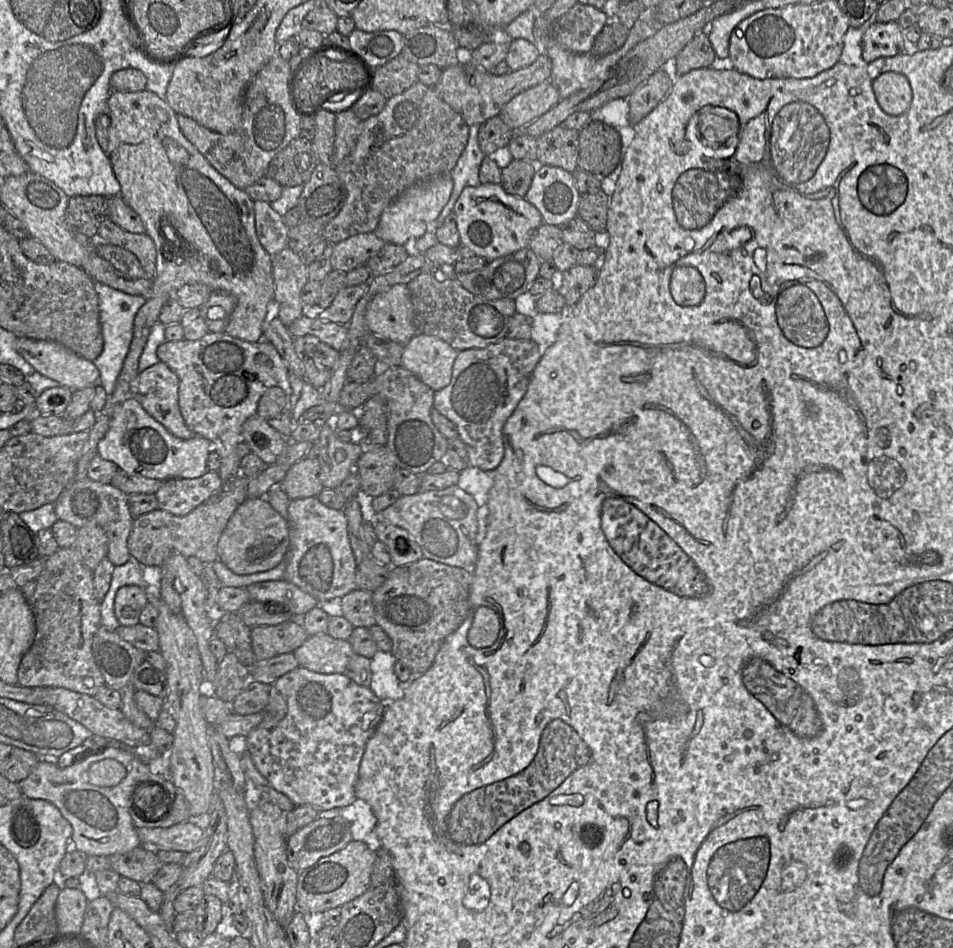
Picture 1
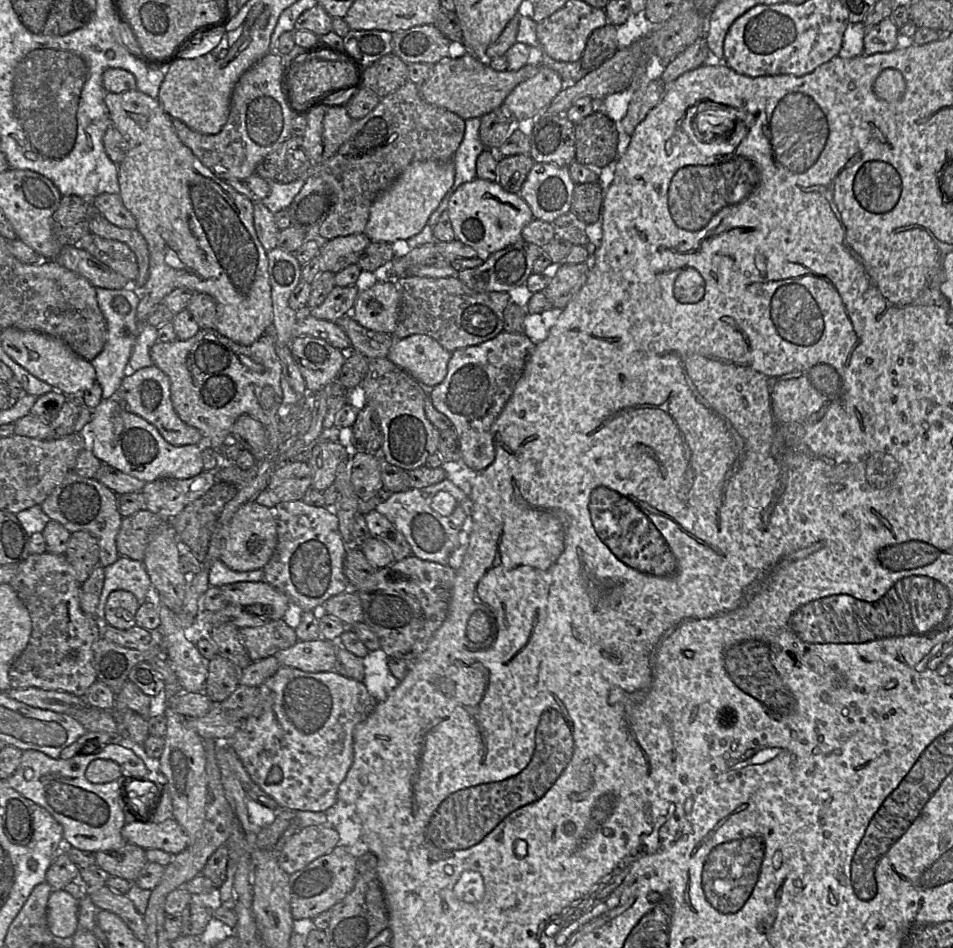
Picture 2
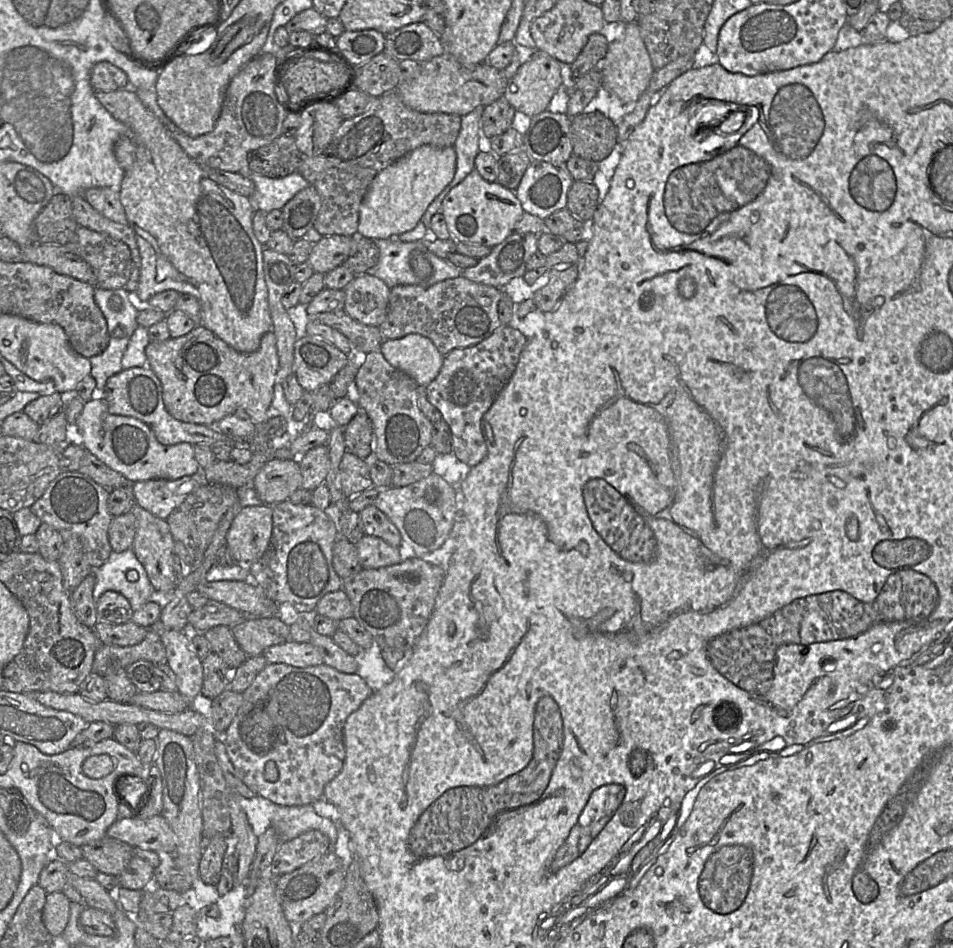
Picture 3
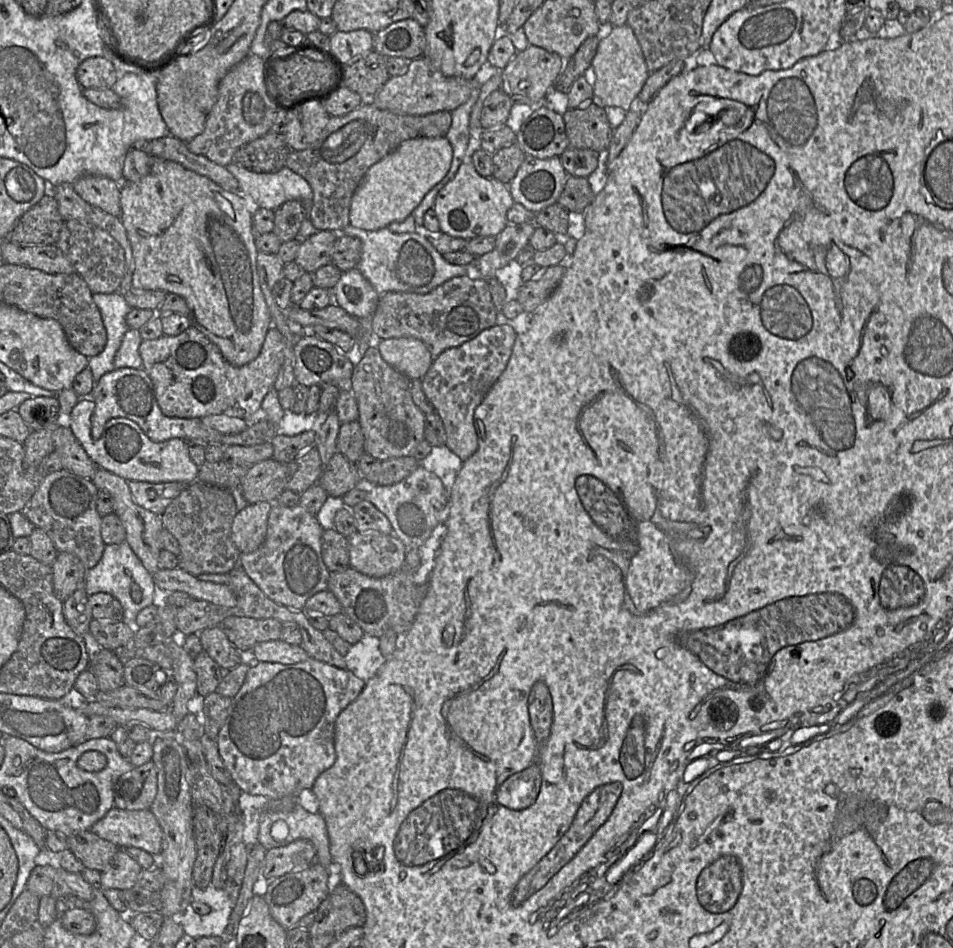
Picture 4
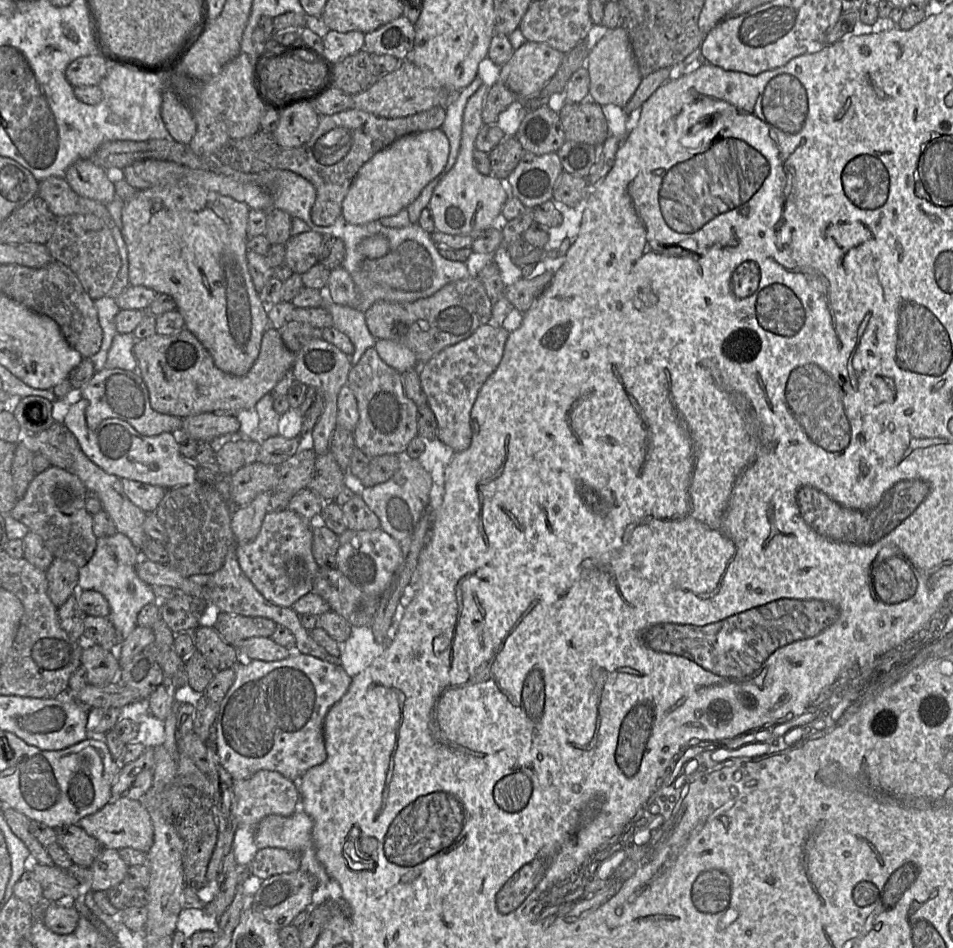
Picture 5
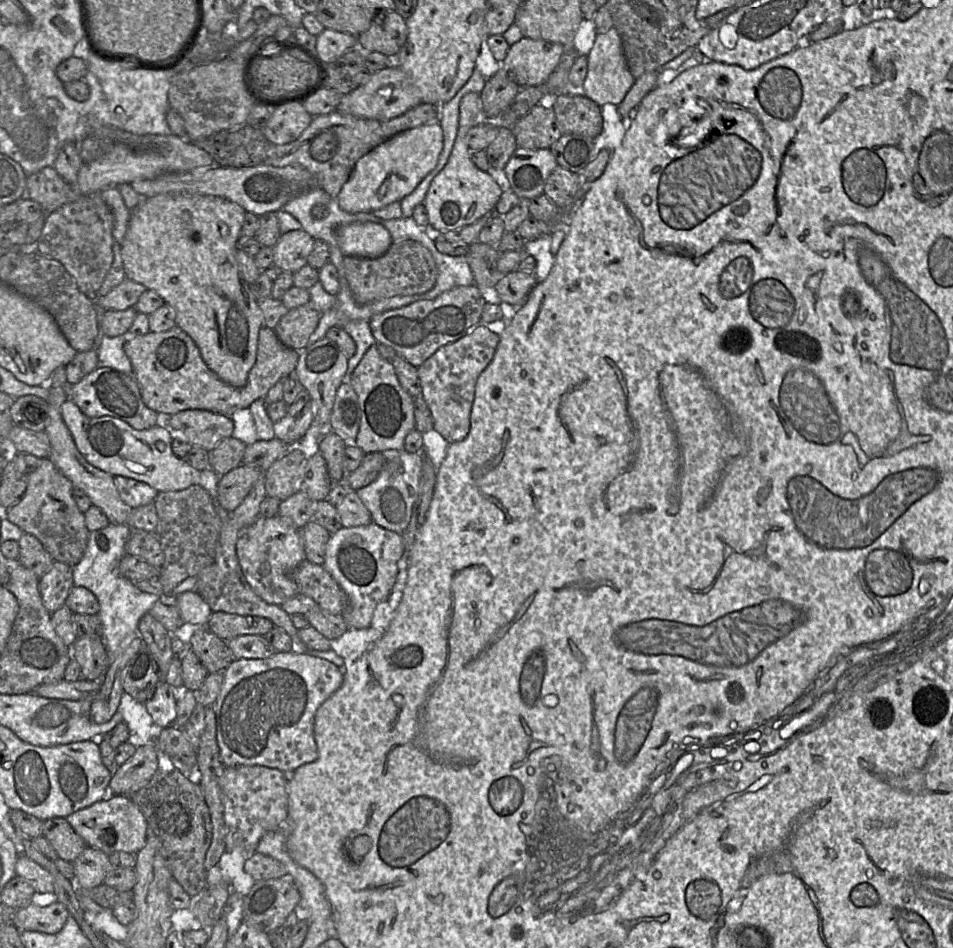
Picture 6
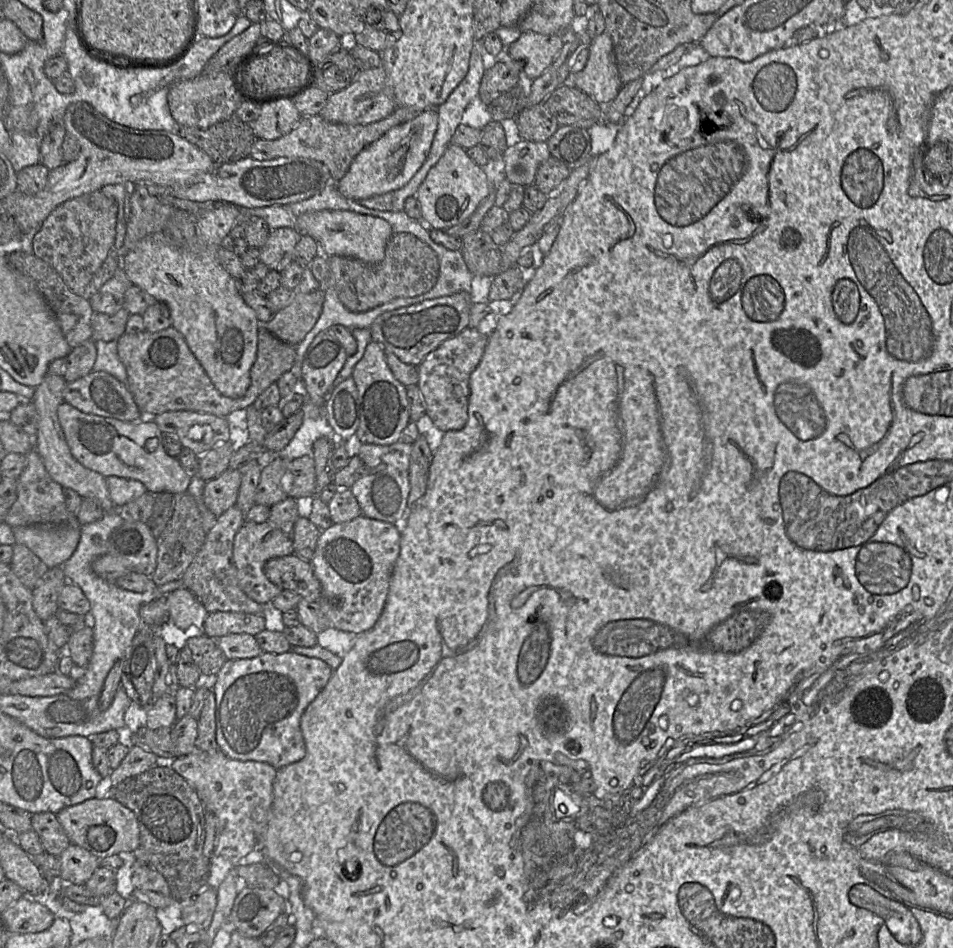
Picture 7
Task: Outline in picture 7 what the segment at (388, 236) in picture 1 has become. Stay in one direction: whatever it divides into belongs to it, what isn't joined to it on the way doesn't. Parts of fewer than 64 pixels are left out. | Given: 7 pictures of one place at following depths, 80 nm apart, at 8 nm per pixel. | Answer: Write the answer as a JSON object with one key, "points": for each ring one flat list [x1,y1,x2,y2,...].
{"points":[[426,109,414,119,392,127,354,158,344,177,337,183,337,189,347,199,361,200,404,187,427,159,437,125,436,109]]}

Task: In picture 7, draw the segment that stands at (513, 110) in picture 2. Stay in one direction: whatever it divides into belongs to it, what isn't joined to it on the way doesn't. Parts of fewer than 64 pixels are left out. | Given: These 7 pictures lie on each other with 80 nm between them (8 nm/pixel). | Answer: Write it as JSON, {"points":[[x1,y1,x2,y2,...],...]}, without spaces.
{"points":[[527,31,506,49,506,55,522,62,523,79,532,81,552,64,562,47,563,37,560,35]]}

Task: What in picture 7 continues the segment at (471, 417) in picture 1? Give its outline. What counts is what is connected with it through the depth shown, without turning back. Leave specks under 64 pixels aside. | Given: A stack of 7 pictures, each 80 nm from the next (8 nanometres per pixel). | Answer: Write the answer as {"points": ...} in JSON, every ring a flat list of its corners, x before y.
{"points":[[467,327,457,336,442,342,417,366,417,386,425,403,426,415,439,430,461,430,465,426,468,418,470,376,483,356,488,339,489,336,476,327]]}

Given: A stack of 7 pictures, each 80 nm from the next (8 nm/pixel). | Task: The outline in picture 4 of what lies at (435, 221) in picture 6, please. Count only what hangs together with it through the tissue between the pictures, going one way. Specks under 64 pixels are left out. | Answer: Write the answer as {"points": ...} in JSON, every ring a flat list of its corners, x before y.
{"points":[[502,72,495,74,482,84,477,101,473,105,469,119,469,143,455,176,438,192,434,210,439,221,440,231,452,237,470,240,478,236,498,236,508,224,506,215,515,202,508,185,495,177,481,176,475,169,472,156,481,149,483,132,481,113,485,98,493,91,502,89]]}

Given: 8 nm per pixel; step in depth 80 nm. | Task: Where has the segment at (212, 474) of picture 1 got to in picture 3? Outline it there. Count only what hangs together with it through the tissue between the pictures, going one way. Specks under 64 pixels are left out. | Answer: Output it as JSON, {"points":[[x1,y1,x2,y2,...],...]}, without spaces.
{"points":[[200,470,176,480,150,479,130,484,136,504,166,520,189,494,207,483,209,482]]}

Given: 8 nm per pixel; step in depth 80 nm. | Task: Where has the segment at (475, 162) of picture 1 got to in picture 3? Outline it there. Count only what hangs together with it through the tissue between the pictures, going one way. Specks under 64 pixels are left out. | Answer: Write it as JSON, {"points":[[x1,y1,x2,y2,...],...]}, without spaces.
{"points":[[483,106,476,107,470,113,461,116,461,127,457,139,453,145,456,152,456,171,451,182,431,202,421,221,428,229,434,214,440,212,442,201,450,190,460,183,474,168,475,158,481,151,481,127,480,119]]}

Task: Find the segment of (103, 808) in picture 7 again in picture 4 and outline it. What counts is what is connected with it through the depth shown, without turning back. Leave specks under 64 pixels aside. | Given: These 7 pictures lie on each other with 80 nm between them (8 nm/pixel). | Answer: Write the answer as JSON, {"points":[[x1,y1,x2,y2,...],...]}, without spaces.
{"points":[[112,807,90,831,117,847,136,847,150,854,160,853,163,832,149,809,123,810]]}

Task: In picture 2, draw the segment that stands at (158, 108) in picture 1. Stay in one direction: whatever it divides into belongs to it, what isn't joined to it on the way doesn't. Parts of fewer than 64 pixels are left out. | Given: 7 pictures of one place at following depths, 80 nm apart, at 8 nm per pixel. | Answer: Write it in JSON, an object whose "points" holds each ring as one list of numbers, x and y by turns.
{"points":[[138,90,106,92,104,102,111,124,128,142,128,152,118,165,119,195,137,222,137,230,147,242,149,277,139,291,136,318,139,326,163,299,177,288,188,288,210,295,216,302,215,329,241,344,251,345,272,330,273,306,268,273,267,251,254,228,254,203,227,182,214,175,177,137,172,118,159,101]]}

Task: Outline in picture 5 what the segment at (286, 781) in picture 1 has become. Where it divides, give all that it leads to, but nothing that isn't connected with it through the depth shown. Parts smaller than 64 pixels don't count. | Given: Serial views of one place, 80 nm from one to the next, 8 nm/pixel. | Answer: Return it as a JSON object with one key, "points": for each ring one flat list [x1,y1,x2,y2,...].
{"points":[[293,652,278,661,239,656,239,662,233,668,235,680,220,702,214,741,220,762,231,778,246,779,259,770,269,770,297,782,308,769,322,764,327,758,324,741,326,715,345,695,352,681,343,667,312,655]]}

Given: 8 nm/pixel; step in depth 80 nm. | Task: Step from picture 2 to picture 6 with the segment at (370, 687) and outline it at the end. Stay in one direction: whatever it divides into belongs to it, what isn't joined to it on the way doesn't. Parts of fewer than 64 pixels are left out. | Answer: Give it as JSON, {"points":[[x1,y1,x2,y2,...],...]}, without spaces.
{"points":[[371,626,363,629,348,629,341,637,337,639,330,639,331,650,344,660,341,671,345,671,353,662,360,658,381,638,381,632,372,628]]}

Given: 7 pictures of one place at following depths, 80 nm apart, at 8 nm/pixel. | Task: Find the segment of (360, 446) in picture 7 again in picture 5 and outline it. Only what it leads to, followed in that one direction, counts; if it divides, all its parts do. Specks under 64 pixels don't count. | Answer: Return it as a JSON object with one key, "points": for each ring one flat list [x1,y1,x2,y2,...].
{"points":[[407,452,395,455,400,458,397,472,384,483,365,487,360,496,379,518,380,527,397,541,402,541,413,532,429,505,432,476,418,459,409,457]]}

